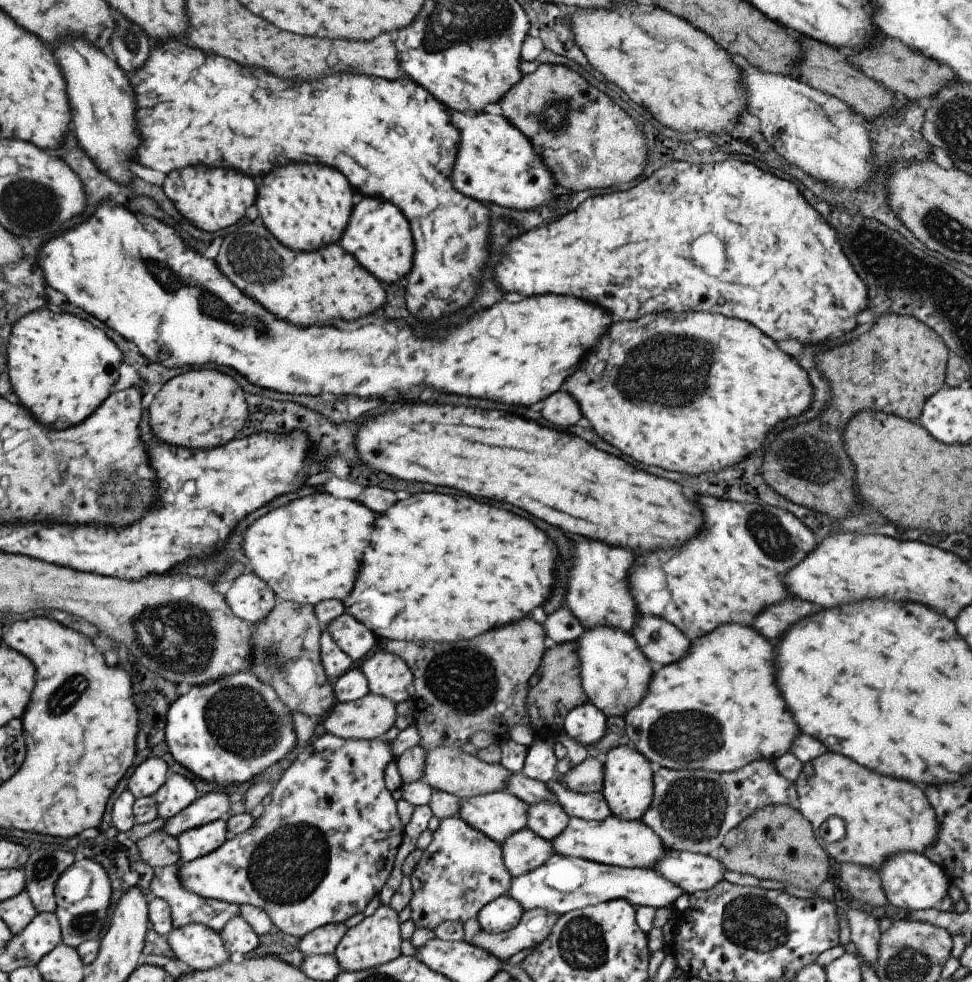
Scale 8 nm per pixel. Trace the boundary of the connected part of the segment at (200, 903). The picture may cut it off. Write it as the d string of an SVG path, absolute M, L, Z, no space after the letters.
M180 864L165 866L165 868L155 871L151 882L149 882L149 890L152 893L152 897L161 898L169 906L173 929L181 928L185 924L202 924L203 926L207 926L207 928L213 929L215 932L219 932L233 916L238 915L238 905L221 900L206 899L192 893L190 890L185 890L181 886L180 878L177 878L177 870L180 870Z

